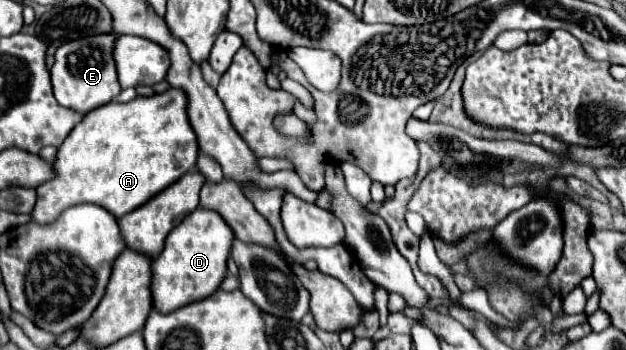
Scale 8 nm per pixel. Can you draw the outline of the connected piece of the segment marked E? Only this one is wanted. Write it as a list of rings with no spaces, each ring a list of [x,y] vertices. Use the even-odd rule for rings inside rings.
[[[88,36],[84,40],[72,40],[56,50],[56,62],[52,66],[54,96],[60,106],[80,114],[112,102],[120,94],[116,80],[116,66],[112,64],[112,40],[116,36]]]

